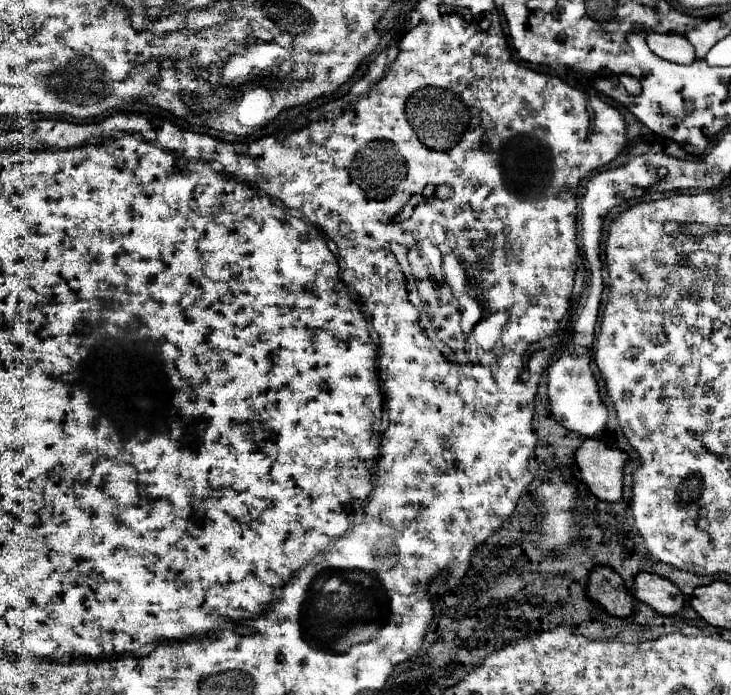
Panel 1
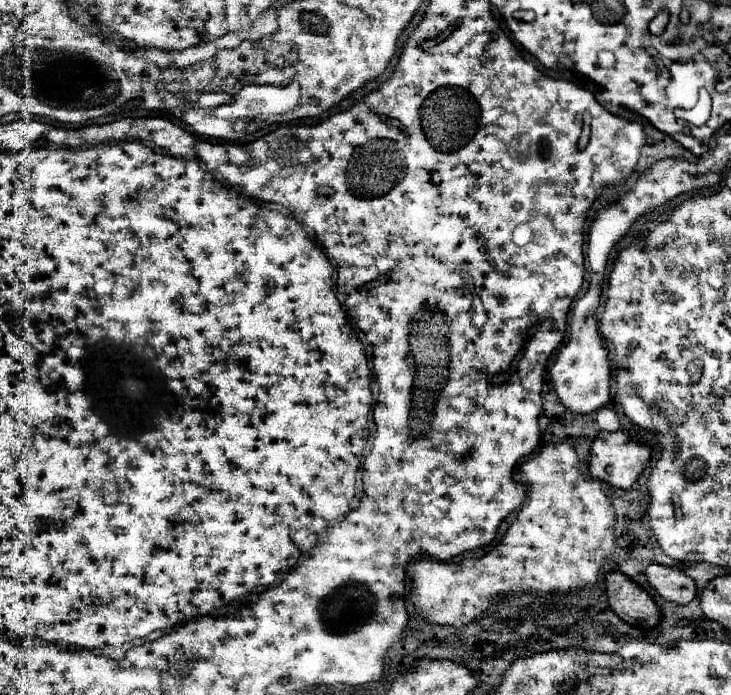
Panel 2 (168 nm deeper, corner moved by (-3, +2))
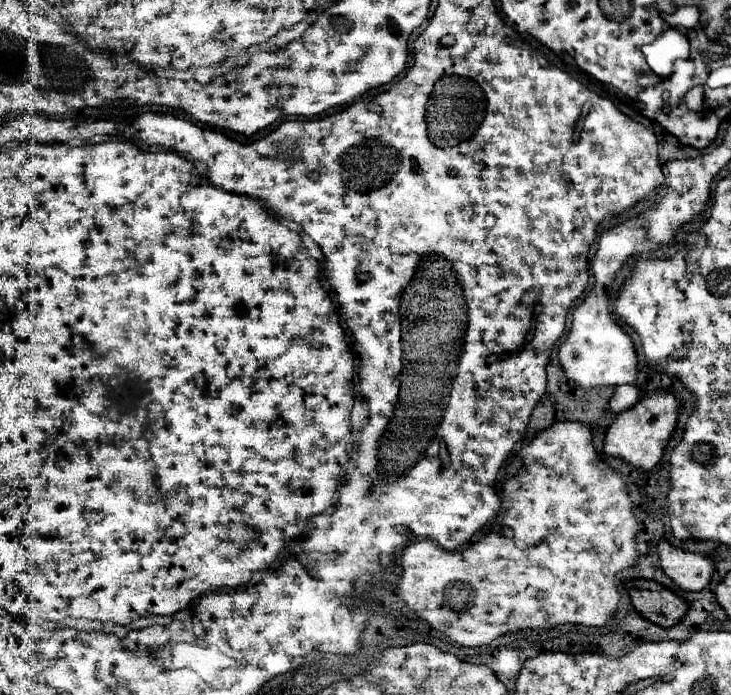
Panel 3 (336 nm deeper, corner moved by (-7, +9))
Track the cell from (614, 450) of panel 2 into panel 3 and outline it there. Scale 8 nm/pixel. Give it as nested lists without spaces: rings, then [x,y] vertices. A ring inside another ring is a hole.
[[[665,390],[645,394],[635,406],[621,412],[615,418],[615,422],[609,426],[607,436],[605,436],[605,454],[619,456],[625,462],[639,466],[643,470],[655,468],[663,456],[663,450],[665,450],[673,430],[675,430],[681,404],[683,402],[677,396],[673,396],[671,392],[665,392]]]

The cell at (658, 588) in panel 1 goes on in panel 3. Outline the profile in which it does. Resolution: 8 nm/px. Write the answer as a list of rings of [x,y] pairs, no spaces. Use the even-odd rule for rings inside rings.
[[[665,538],[657,544],[663,558],[663,572],[683,590],[703,590],[713,576],[713,562],[705,554],[687,552],[671,546]]]

